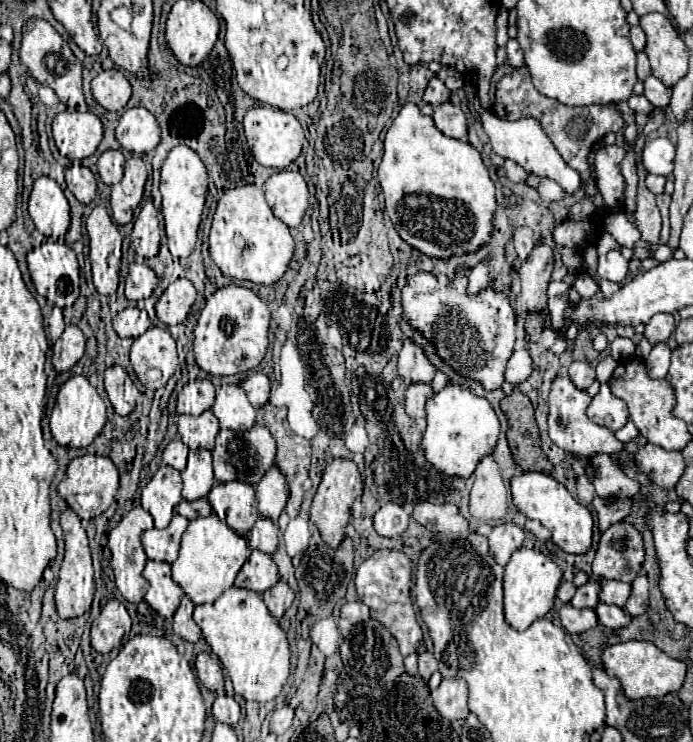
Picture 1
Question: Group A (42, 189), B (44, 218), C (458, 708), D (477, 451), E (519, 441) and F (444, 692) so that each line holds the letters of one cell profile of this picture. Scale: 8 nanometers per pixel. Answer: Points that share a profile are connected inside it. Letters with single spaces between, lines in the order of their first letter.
A B
C F
D
E

